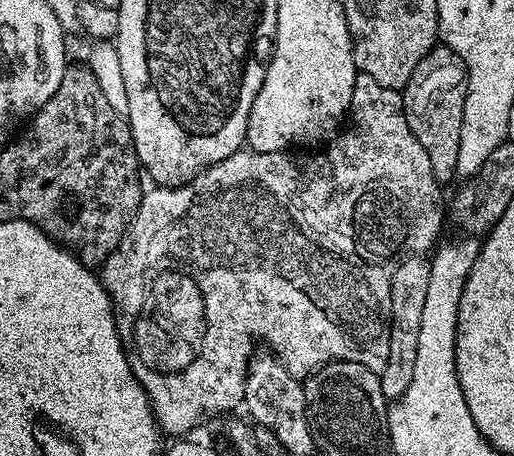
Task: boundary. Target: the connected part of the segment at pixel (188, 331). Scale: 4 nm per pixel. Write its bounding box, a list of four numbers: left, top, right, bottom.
[98,73,446,436]

